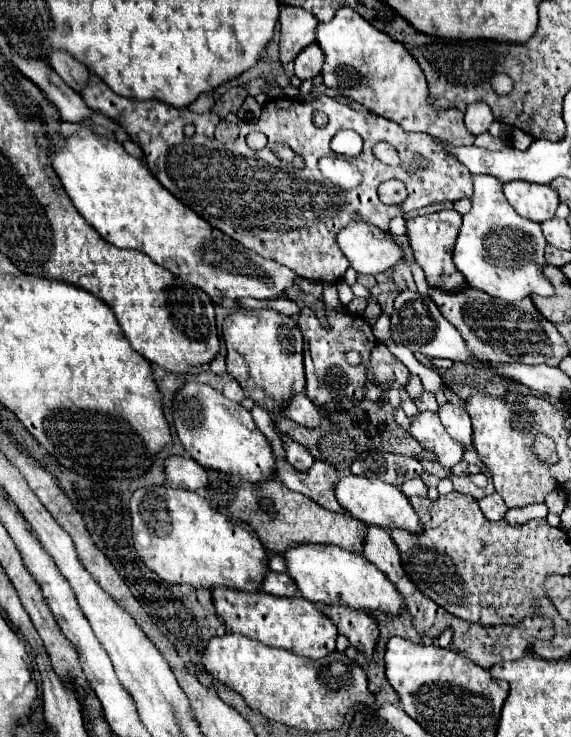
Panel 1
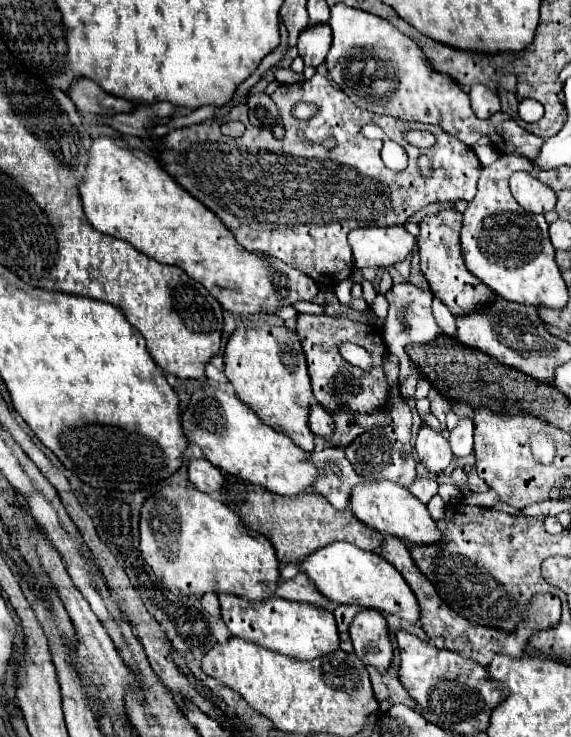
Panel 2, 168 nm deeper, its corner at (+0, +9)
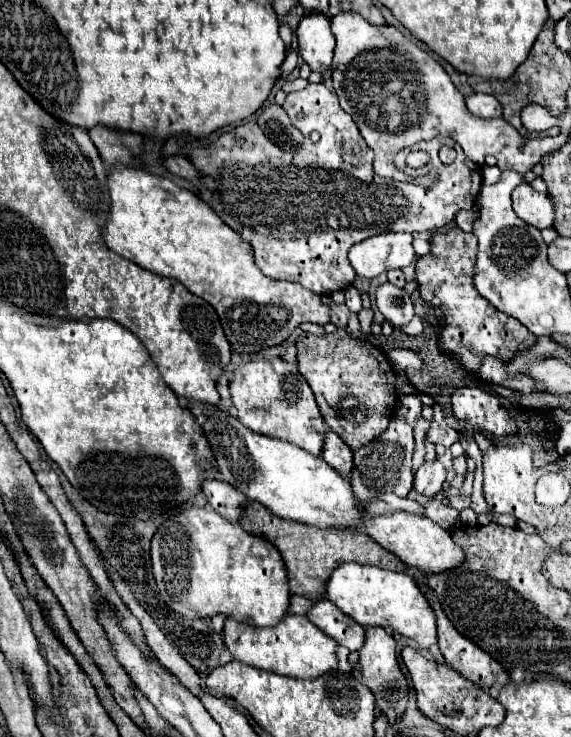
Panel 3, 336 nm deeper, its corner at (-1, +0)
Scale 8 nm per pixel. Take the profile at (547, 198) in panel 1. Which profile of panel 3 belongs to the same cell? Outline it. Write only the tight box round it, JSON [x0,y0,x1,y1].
[512,184,554,230]

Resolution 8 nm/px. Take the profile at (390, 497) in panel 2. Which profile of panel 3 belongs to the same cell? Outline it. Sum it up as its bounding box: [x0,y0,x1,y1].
[364,510,464,572]

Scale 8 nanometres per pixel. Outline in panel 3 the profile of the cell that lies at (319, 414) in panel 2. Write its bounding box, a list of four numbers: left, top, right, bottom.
[322,432,352,474]

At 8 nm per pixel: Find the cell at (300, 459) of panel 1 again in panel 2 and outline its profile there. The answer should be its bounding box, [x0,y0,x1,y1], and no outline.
[225,325,315,451]

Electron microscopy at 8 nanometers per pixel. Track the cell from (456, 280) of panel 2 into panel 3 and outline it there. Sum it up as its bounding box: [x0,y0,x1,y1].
[416,226,536,372]

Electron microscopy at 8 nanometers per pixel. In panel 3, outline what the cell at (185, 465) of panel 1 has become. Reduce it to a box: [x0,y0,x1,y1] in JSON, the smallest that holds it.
[202,480,248,522]

